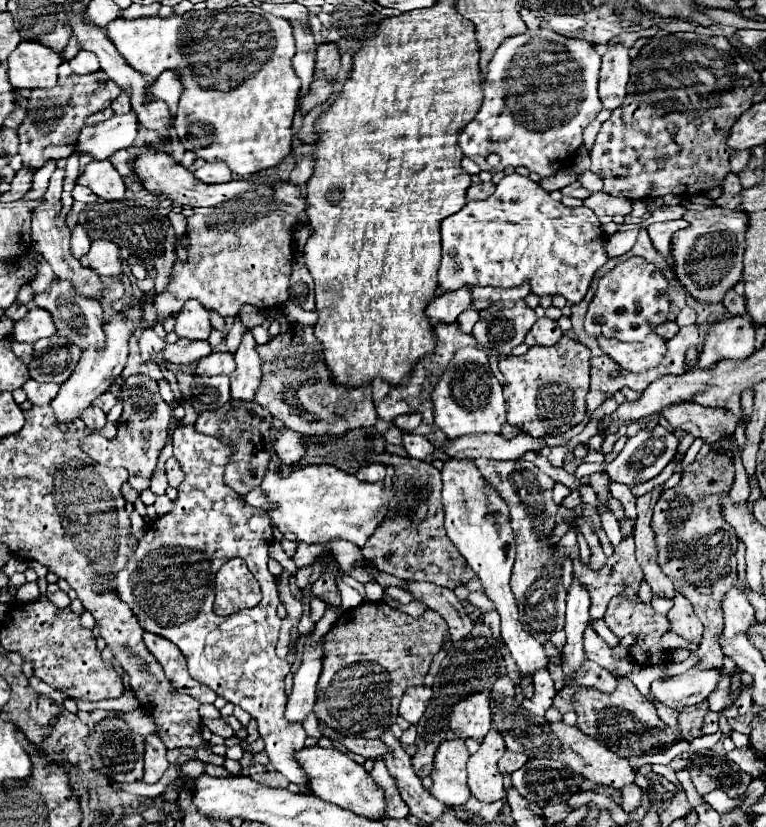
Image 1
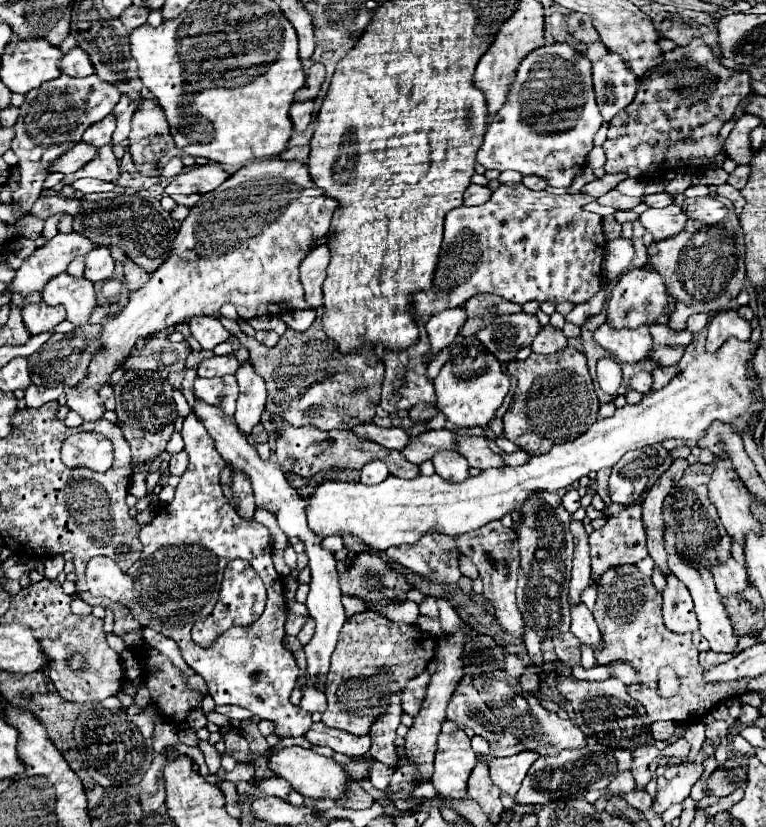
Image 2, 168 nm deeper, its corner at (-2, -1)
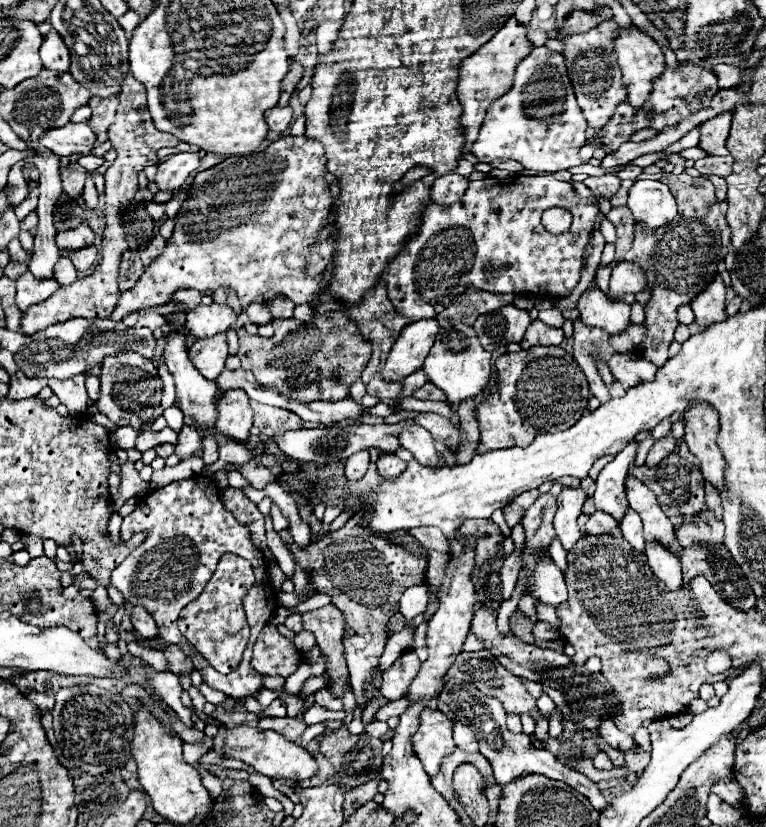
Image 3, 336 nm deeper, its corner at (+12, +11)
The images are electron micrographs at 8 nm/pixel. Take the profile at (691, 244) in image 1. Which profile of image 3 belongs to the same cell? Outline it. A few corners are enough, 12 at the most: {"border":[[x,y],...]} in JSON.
{"border":[[706,178],[680,186],[678,216],[636,224],[626,254],[648,278],[646,338],[670,358],[678,306],[714,280],[730,248],[726,202]]}

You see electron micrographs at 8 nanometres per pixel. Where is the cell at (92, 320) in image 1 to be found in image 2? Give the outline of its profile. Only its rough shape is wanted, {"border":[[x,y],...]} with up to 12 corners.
{"border":[[66,272],[42,290],[50,306],[64,306],[74,326],[96,308],[94,284]]}

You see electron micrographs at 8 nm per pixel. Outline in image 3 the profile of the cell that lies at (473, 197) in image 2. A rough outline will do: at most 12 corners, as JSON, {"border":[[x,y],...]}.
{"border":[[456,172],[434,180],[430,202],[450,206],[468,180]]}

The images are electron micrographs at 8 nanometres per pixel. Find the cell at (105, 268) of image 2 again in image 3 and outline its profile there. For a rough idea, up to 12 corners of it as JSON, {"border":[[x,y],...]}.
{"border":[[96,246],[62,252],[78,272],[94,266]]}

